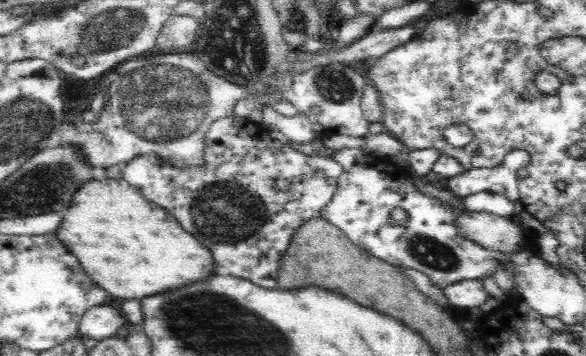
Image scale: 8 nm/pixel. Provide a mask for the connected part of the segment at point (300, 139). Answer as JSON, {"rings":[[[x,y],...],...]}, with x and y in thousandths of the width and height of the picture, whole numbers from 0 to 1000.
{"rings":[[[459,281],[447,292],[445,315],[451,351],[464,348],[497,399],[517,404],[548,390],[548,379],[534,368],[536,343],[527,337],[517,317],[491,329],[469,312]]]}

